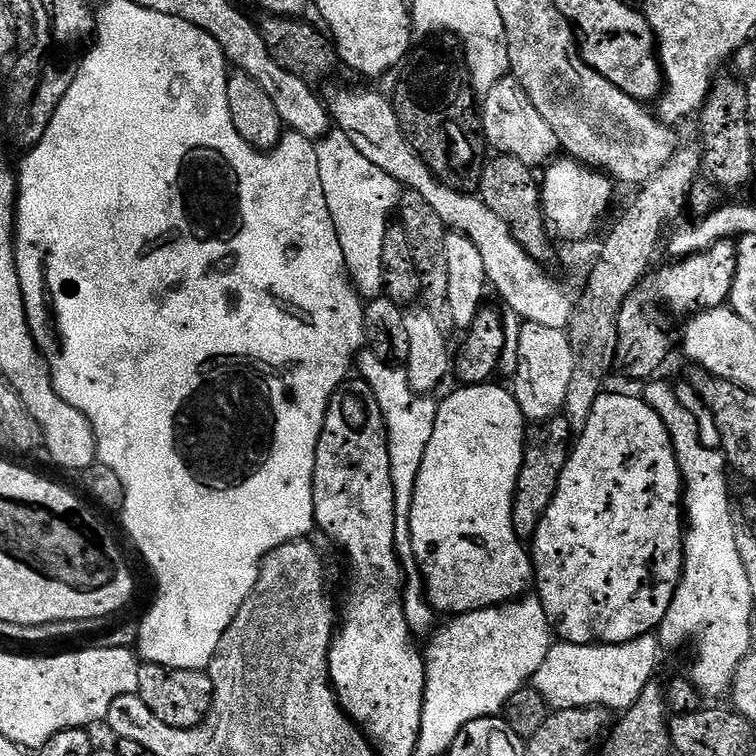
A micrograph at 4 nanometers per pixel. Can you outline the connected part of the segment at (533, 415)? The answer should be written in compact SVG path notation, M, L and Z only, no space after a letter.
M534 322L523 323L518 334L518 364L512 393L527 421L540 422L560 412L574 369L574 356L565 331Z

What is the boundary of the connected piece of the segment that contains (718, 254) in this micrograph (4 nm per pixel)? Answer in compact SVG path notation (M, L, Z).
M716 241L706 251L683 257L660 270L651 271L642 281L643 287L648 287L648 296L654 303L664 304L666 311L682 316L681 318L689 318L697 312L707 311L708 308L725 307L732 295L737 251L731 241Z

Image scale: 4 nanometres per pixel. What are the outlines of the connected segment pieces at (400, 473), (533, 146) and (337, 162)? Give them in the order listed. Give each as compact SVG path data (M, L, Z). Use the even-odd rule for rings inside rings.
M361 349L356 359L359 377L367 382L379 404L388 436L388 453L390 454L391 485L394 486L395 498L395 546L399 559L414 557L413 540L409 528L409 514L413 504L414 486L417 484L418 470L421 469L422 456L430 437L434 432L437 401L429 395L418 393L408 384L405 369L387 364L373 351Z
M509 74L487 89L482 100L482 135L489 145L496 147L497 153L518 158L518 162L529 166L544 166L561 151L554 130L550 130L550 122L534 110L534 102L522 90L515 76Z
M339 130L329 131L315 141L318 174L326 194L326 206L332 215L334 230L346 258L348 275L365 301L384 296L382 242L386 242L389 224L393 223L402 193L402 185L386 170L378 170Z

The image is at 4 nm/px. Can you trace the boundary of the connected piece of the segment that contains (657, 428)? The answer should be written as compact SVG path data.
M616 392L601 394L590 410L589 421L579 433L576 449L568 453L568 461L560 471L558 486L544 517L538 522L536 535L530 541L530 555L534 569L534 592L540 605L546 610L546 618L552 624L553 633L563 643L585 645L626 644L631 640L647 637L647 632L655 633L670 610L670 602L676 599L676 588L684 575L684 534L686 520L682 515L682 481L680 467L676 461L676 451L668 436L666 426L647 407L643 399L620 400Z

